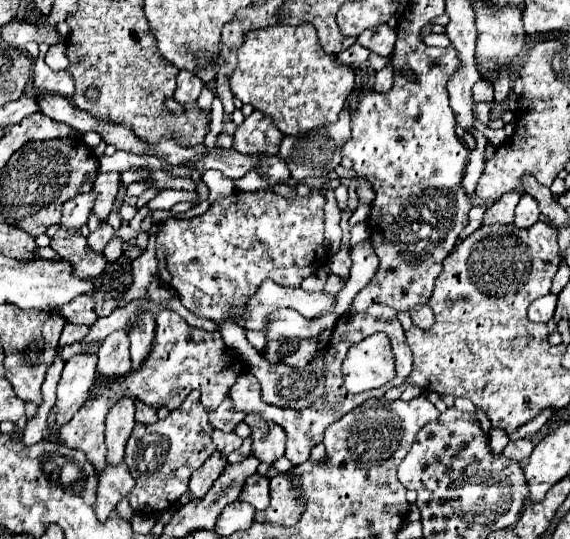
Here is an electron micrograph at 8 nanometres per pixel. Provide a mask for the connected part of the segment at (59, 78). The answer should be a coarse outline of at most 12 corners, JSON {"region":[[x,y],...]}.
{"region":[[39,45],[33,87],[37,93],[73,97],[67,71],[51,71],[44,58],[49,46]]}

